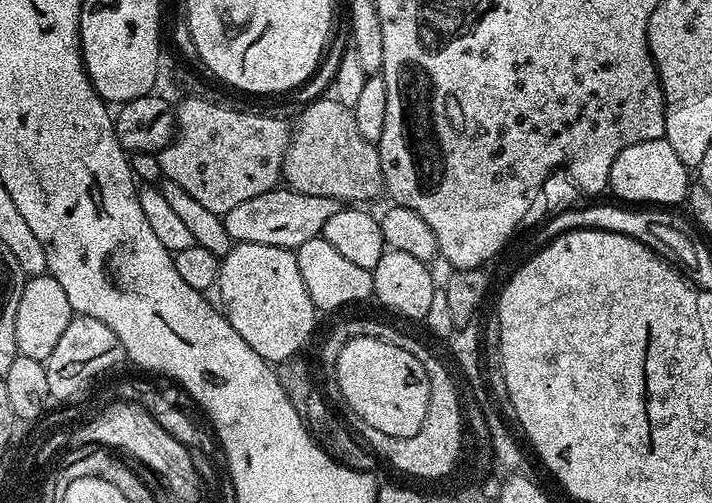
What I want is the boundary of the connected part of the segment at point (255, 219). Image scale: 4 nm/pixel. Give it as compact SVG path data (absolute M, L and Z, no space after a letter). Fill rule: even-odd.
M287 186L271 188L266 194L258 194L258 198L246 198L234 206L234 210L223 213L226 234L237 244L257 244L258 246L278 246L295 250L302 242L310 242L310 238L323 233L326 222L342 207L341 201L318 194L302 194Z

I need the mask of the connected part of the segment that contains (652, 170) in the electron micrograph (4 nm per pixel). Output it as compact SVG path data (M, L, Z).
M663 138L650 142L638 142L626 146L614 160L610 170L608 188L617 196L617 201L628 206L672 206L683 205L688 199L690 169L678 159L678 154Z

